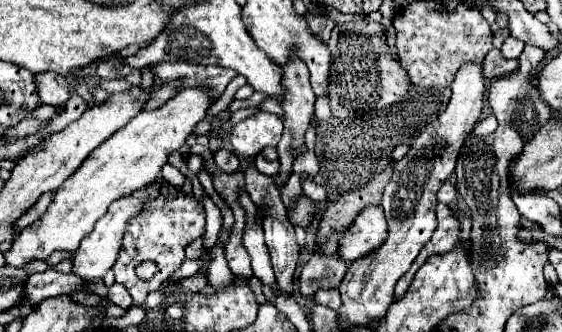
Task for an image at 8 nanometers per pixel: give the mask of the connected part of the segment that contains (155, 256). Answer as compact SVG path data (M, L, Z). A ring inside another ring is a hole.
M167 182L167 186L163 186L163 194L159 194L159 198L155 198L155 202L151 202L151 206L147 206L147 210L139 214L139 218L133 218L127 224L119 260L115 264L115 282L123 284L129 290L135 304L143 304L147 294L151 290L159 290L165 278L169 278L185 260L185 246L203 234L205 234L203 206L199 206L193 194L185 194L179 186ZM143 260L157 262L157 274L149 282L139 280L135 274L135 266Z

